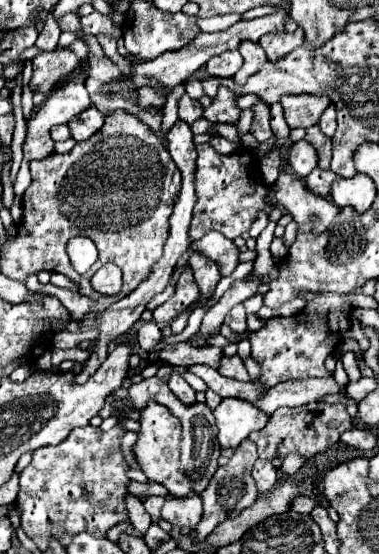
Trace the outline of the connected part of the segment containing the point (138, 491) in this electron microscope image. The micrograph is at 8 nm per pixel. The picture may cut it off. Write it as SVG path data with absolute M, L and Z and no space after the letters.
M132 481L130 483L130 493L134 497L142 497L142 501L146 501L152 495L168 495L168 491L162 485L154 485L152 481L148 481L148 483L136 483L136 481Z

